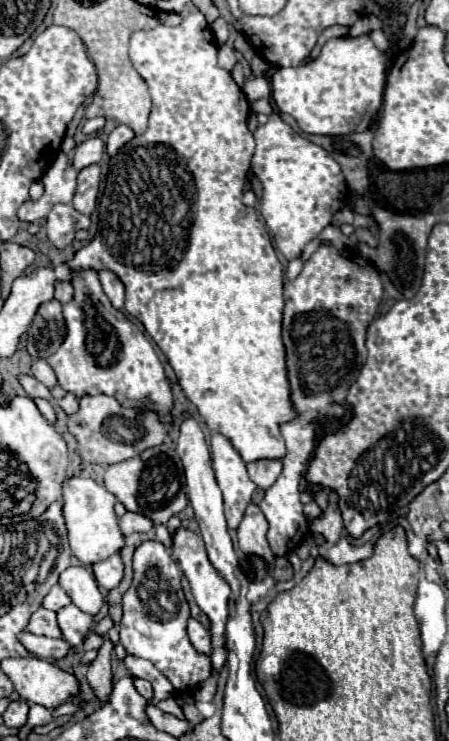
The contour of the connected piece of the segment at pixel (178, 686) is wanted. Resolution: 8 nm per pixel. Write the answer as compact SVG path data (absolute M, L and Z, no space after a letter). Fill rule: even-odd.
M144 541L134 551L134 583L122 597L124 617L120 627L120 641L124 649L154 663L154 667L168 677L178 693L192 693L204 679L210 677L210 659L198 653L186 633L190 607L186 603L182 585L182 571L160 541Z

